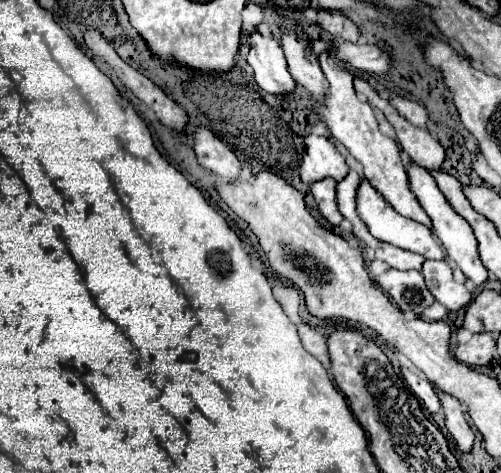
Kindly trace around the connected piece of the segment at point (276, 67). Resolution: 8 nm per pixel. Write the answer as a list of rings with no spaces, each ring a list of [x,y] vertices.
[[[252,30],[250,46],[252,48],[248,54],[248,64],[254,68],[258,86],[272,94],[294,92],[296,84],[286,68],[282,44],[272,36],[264,36],[262,32]]]

